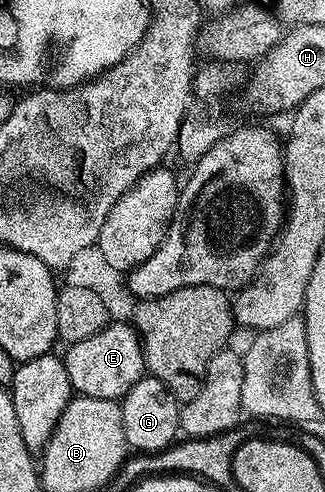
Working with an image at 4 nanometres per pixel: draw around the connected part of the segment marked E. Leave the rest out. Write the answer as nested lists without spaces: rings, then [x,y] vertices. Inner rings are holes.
[[[111,322],[93,338],[70,345],[61,359],[69,374],[72,389],[78,395],[118,401],[145,375],[143,342],[139,333],[127,322]]]

